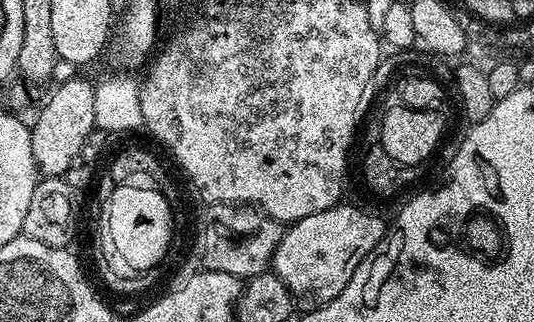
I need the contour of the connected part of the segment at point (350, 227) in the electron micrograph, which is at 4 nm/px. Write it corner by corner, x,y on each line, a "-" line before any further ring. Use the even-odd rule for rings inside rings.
339,202
328,210
320,210
320,214
308,214
308,218
299,220
287,227
282,233
282,240
275,248
272,271
288,286
295,301
306,303
306,306
321,306
332,302
336,294
348,286
352,274
360,266
365,256
370,255
382,237
388,231
388,224
374,217
370,210
354,202

